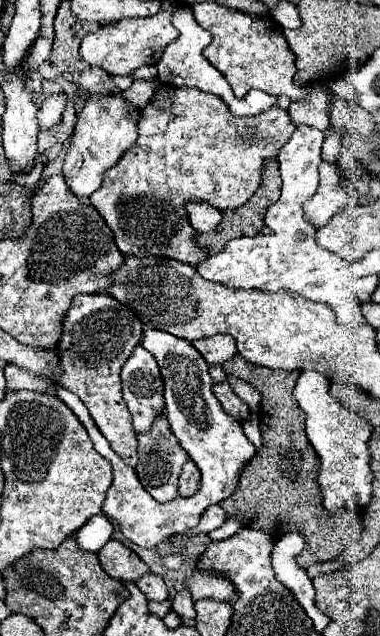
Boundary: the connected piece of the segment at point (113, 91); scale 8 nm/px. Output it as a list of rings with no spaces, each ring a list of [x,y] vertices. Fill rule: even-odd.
[[[88,66],[80,72],[78,90],[84,96],[82,108],[76,112],[76,124],[70,138],[70,150],[64,158],[64,180],[78,198],[88,198],[100,188],[104,174],[118,164],[138,140],[140,108],[122,98],[122,90],[112,82],[112,74],[104,68]]]

